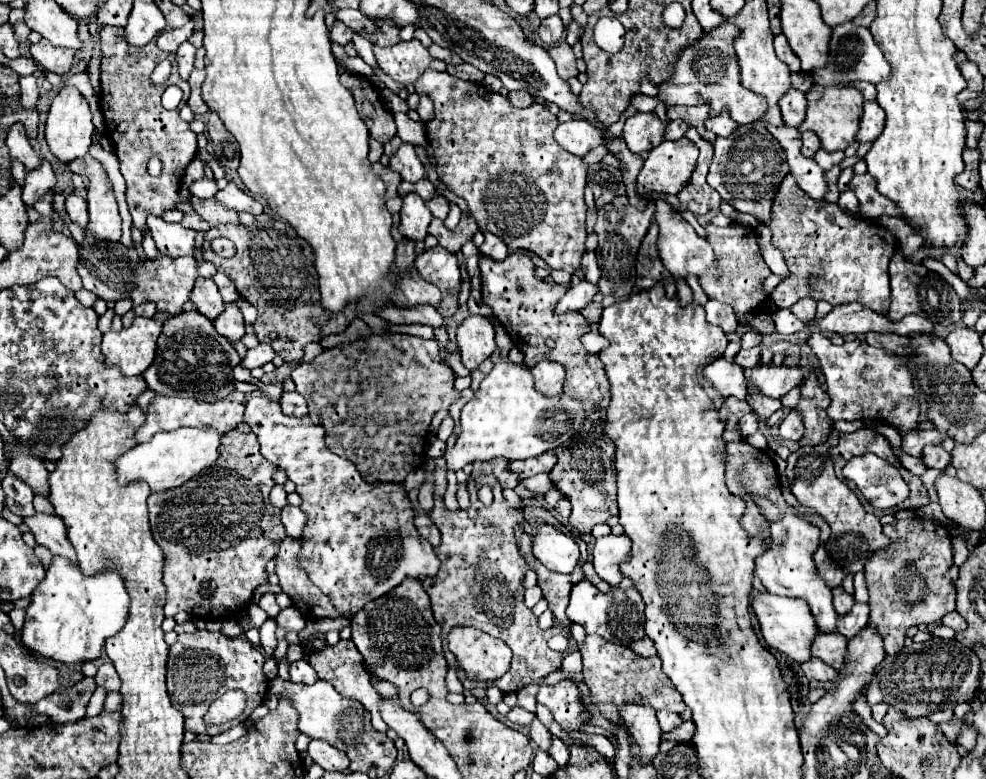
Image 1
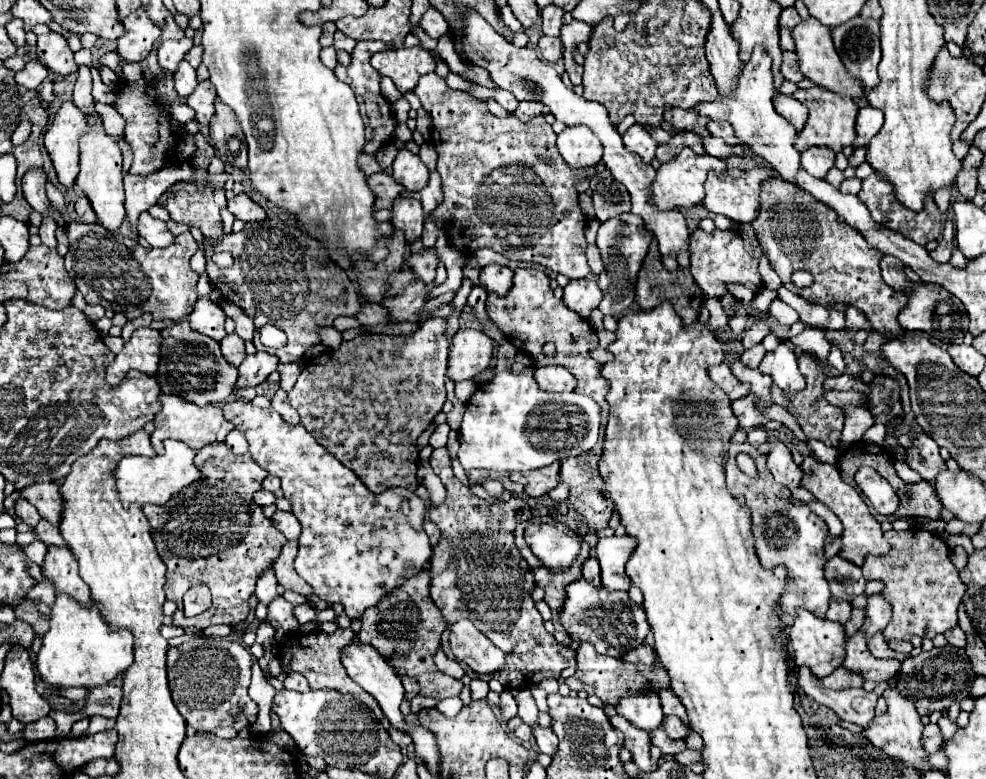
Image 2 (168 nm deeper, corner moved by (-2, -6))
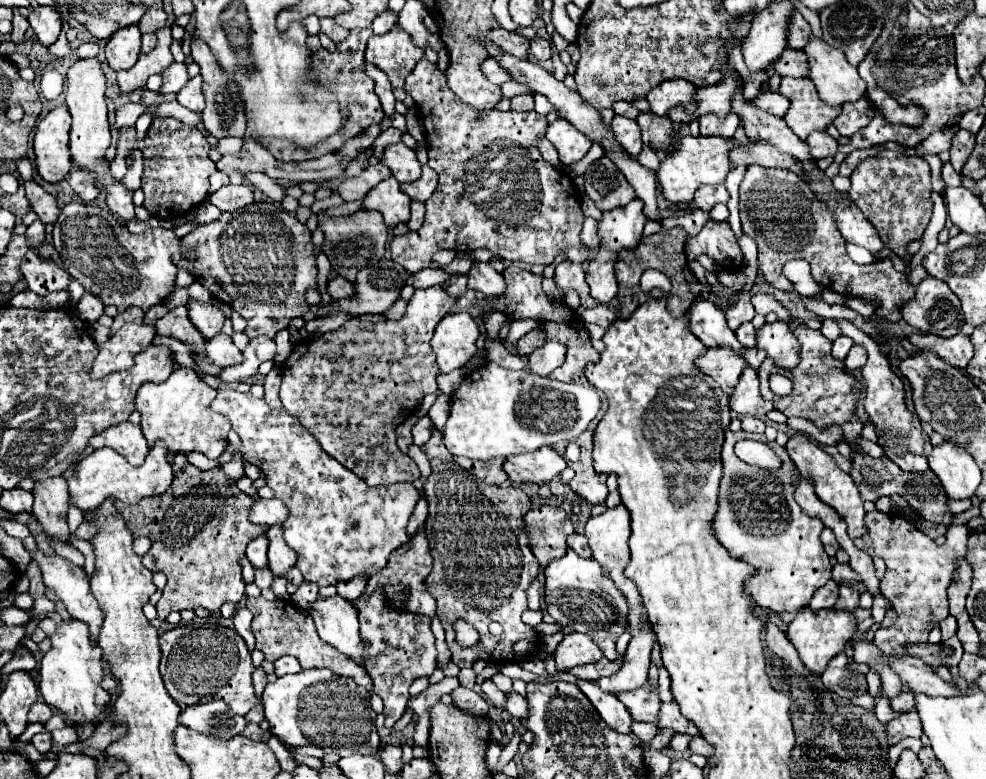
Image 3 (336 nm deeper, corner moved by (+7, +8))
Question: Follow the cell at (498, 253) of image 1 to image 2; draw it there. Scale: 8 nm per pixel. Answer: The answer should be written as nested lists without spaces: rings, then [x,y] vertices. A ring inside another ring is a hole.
[[[489,264],[481,270],[481,286],[487,292],[493,292],[497,296],[507,296],[511,286],[513,286],[513,272],[507,266],[499,266],[499,264]]]

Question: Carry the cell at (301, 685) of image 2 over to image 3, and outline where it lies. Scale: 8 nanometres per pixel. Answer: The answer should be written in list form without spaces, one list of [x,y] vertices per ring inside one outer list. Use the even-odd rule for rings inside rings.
[[[282,656],[274,662],[274,668],[276,668],[276,676],[284,676],[284,674],[296,674],[300,672],[300,662],[292,656]]]

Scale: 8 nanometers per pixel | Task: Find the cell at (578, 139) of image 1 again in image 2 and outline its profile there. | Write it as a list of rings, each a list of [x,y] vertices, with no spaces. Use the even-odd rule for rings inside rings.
[[[583,126],[565,128],[557,136],[557,148],[571,168],[595,166],[603,156],[601,142],[589,128]]]

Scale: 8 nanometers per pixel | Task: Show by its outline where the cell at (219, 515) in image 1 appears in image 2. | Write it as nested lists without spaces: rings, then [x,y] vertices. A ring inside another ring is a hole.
[[[209,444],[195,454],[195,466],[201,470],[201,480],[183,488],[169,504],[143,506],[143,514],[151,524],[157,552],[167,566],[165,592],[167,598],[177,604],[173,626],[233,626],[247,618],[255,582],[263,568],[277,560],[287,538],[277,532],[261,508],[253,504],[253,492],[261,490],[267,472],[259,464],[253,464],[249,454],[235,456],[225,444]],[[195,584],[209,586],[213,604],[207,612],[187,618],[183,614],[183,594]]]

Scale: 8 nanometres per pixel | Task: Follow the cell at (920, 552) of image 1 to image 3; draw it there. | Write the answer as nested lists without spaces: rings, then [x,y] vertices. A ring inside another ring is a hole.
[[[874,510],[866,514],[864,522],[868,534],[864,538],[858,538],[854,544],[872,558],[880,556],[886,562],[886,574],[880,580],[880,592],[898,614],[896,622],[890,628],[880,628],[876,632],[874,644],[884,654],[904,656],[906,644],[926,642],[930,630],[948,616],[946,588],[950,586],[960,560],[966,556],[968,528],[950,526],[946,542],[938,546],[930,536],[926,536],[900,514],[884,514]]]

